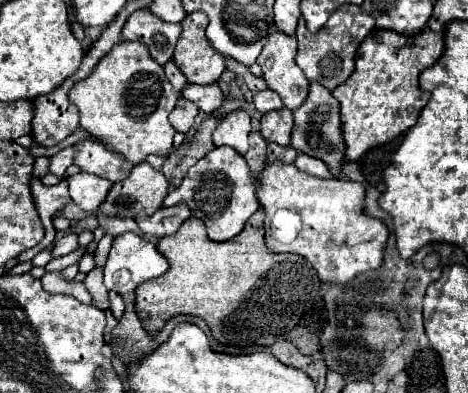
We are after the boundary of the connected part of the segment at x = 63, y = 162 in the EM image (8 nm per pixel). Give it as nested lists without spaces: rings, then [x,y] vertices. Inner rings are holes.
[[[70,148],[56,152],[54,156],[50,156],[48,172],[50,172],[50,174],[56,174],[58,178],[62,178],[62,176],[64,176],[64,172],[66,172],[66,168],[72,164],[72,158],[74,158],[74,154],[72,154],[72,150],[70,150]]]

